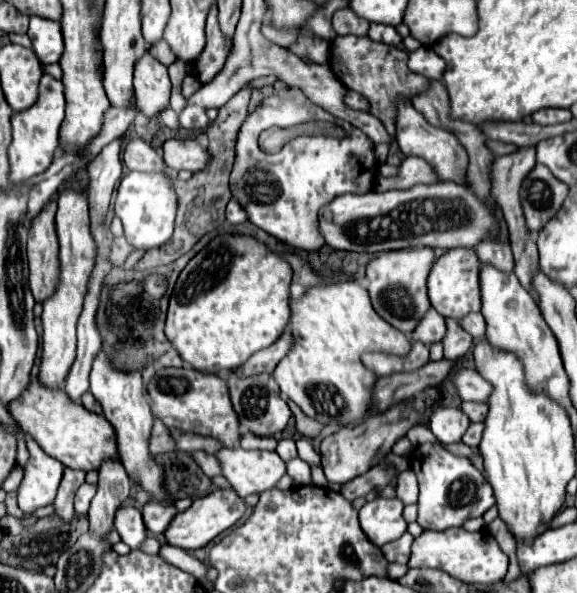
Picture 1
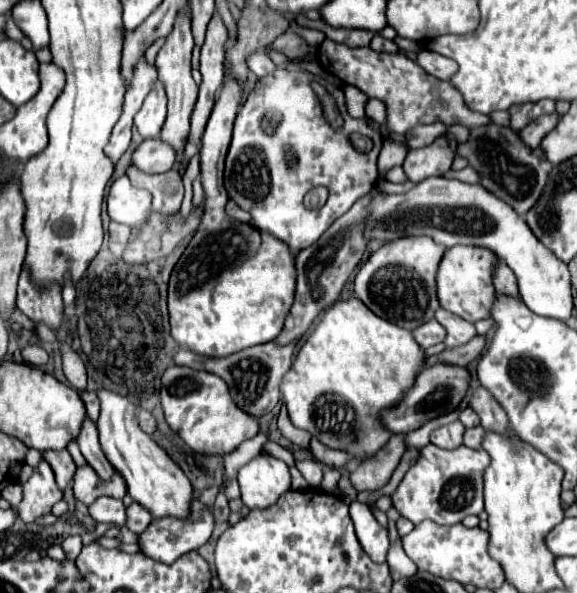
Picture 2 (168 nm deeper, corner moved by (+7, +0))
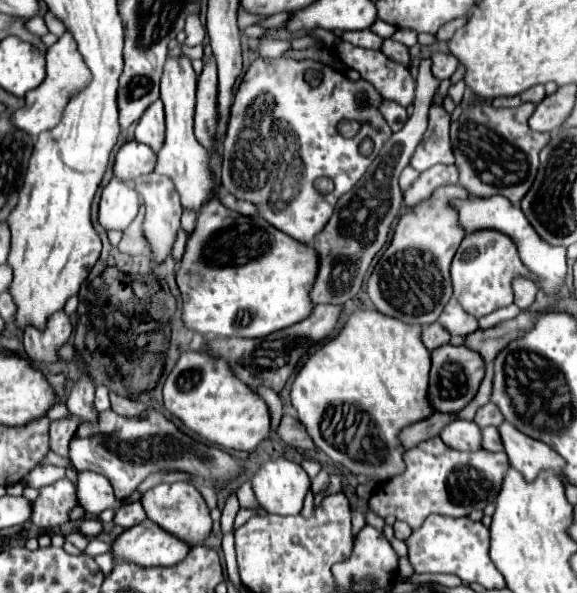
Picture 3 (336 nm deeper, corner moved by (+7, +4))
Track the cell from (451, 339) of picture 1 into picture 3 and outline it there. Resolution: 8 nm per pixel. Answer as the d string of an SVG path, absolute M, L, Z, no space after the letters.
M452 298L448 304L446 304L446 310L440 314L438 322L452 334L460 334L460 336L466 336L466 334L472 334L478 330L478 320L470 314L466 314L462 310L462 306L458 306L458 300Z

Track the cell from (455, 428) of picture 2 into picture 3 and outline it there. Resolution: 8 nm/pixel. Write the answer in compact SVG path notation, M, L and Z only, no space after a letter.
M454 420L442 432L440 438L446 446L454 450L480 450L480 434L478 426L468 420Z

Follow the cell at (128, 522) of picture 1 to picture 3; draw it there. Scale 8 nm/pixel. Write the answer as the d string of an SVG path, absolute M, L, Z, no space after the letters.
M82 472L78 474L78 504L88 512L98 516L104 510L118 510L120 502L114 496L114 490L106 478L94 472Z

